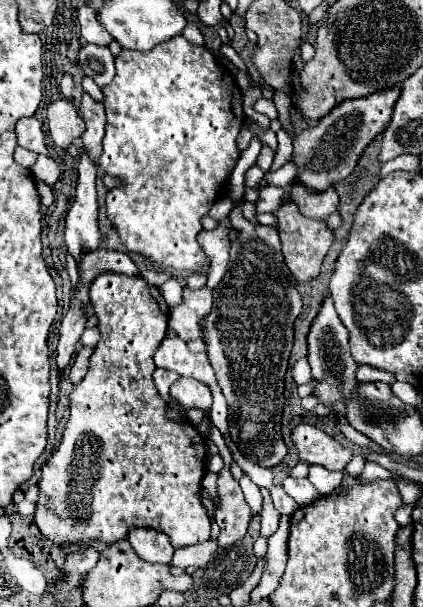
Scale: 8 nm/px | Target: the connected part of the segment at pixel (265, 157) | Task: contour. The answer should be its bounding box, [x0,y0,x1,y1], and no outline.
[258,146,274,170]

